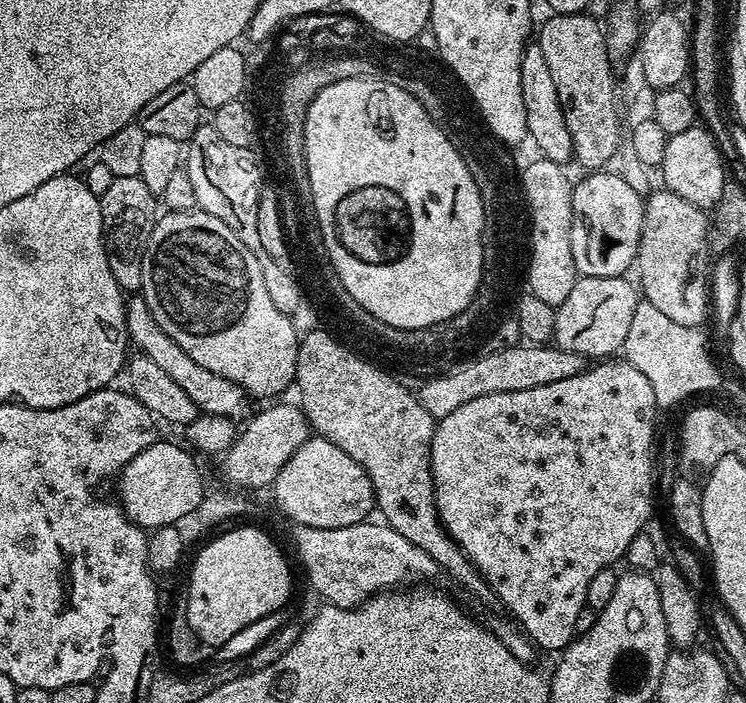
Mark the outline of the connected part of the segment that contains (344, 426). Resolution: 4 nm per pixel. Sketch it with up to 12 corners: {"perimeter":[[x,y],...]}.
{"perimeter":[[326,335],[301,338],[311,431],[368,471],[375,507],[482,603],[440,522],[437,421]]}

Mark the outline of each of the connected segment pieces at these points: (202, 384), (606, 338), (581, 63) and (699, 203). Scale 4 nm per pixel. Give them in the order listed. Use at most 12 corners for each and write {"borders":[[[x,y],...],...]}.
{"borders":[[[143,295],[127,301],[133,347],[205,415],[235,420],[241,385],[198,366],[154,322]],[[580,276],[556,308],[555,347],[619,353],[637,285]],[[552,14],[538,41],[584,170],[620,148],[605,29]],[[707,127],[668,137],[663,187],[696,208],[722,198],[726,165]]]}

